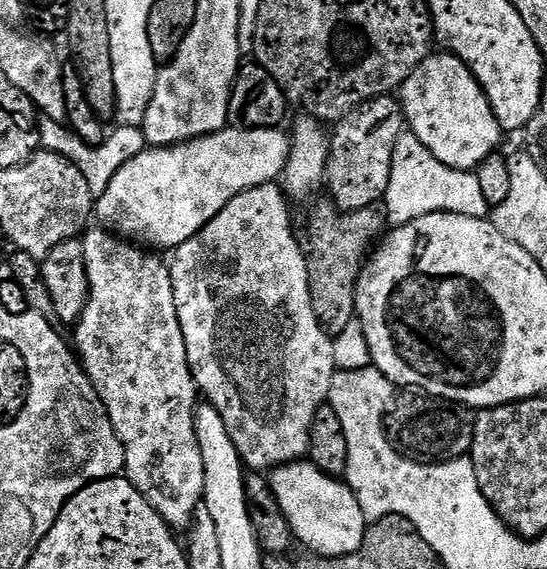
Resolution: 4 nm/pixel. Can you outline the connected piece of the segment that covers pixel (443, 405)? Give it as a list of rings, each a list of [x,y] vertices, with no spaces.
[[[419,391],[405,394],[405,397],[397,396],[386,413],[388,441],[401,455],[421,465],[441,465],[443,461],[453,461],[471,454],[476,418],[469,406]]]

